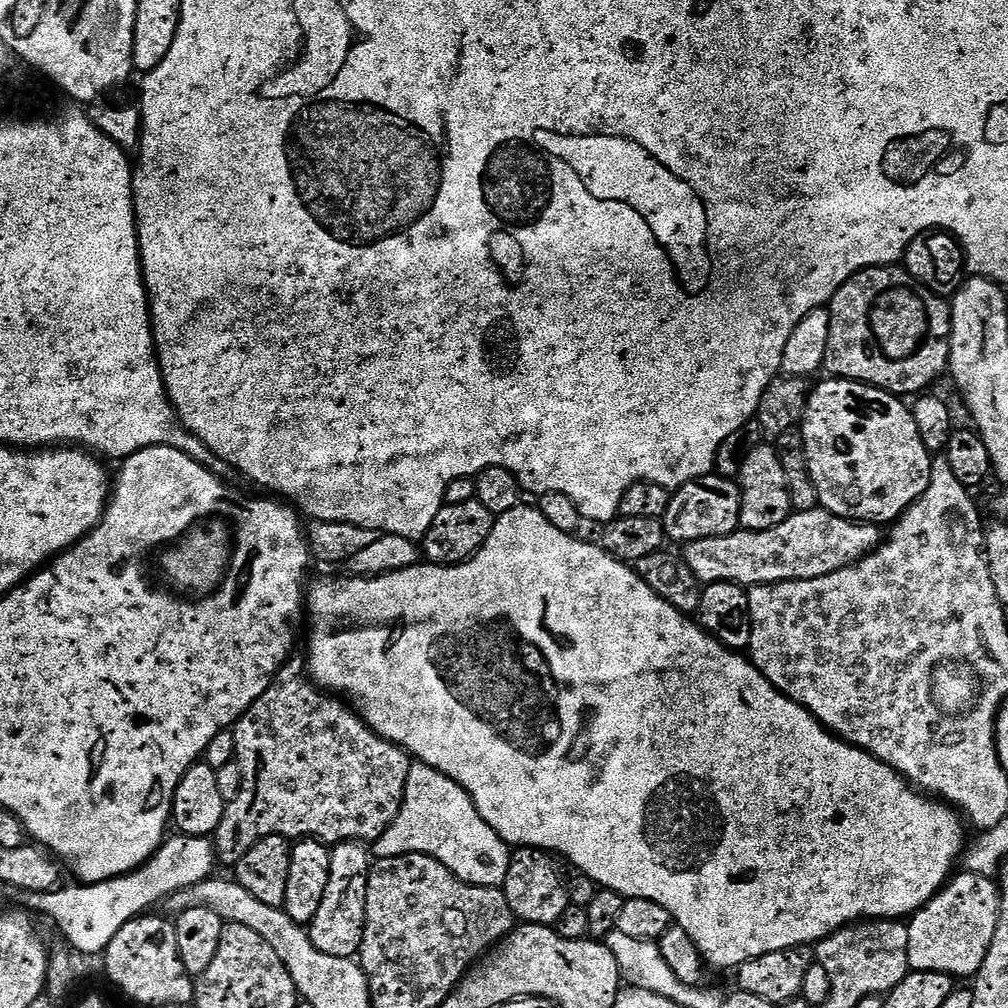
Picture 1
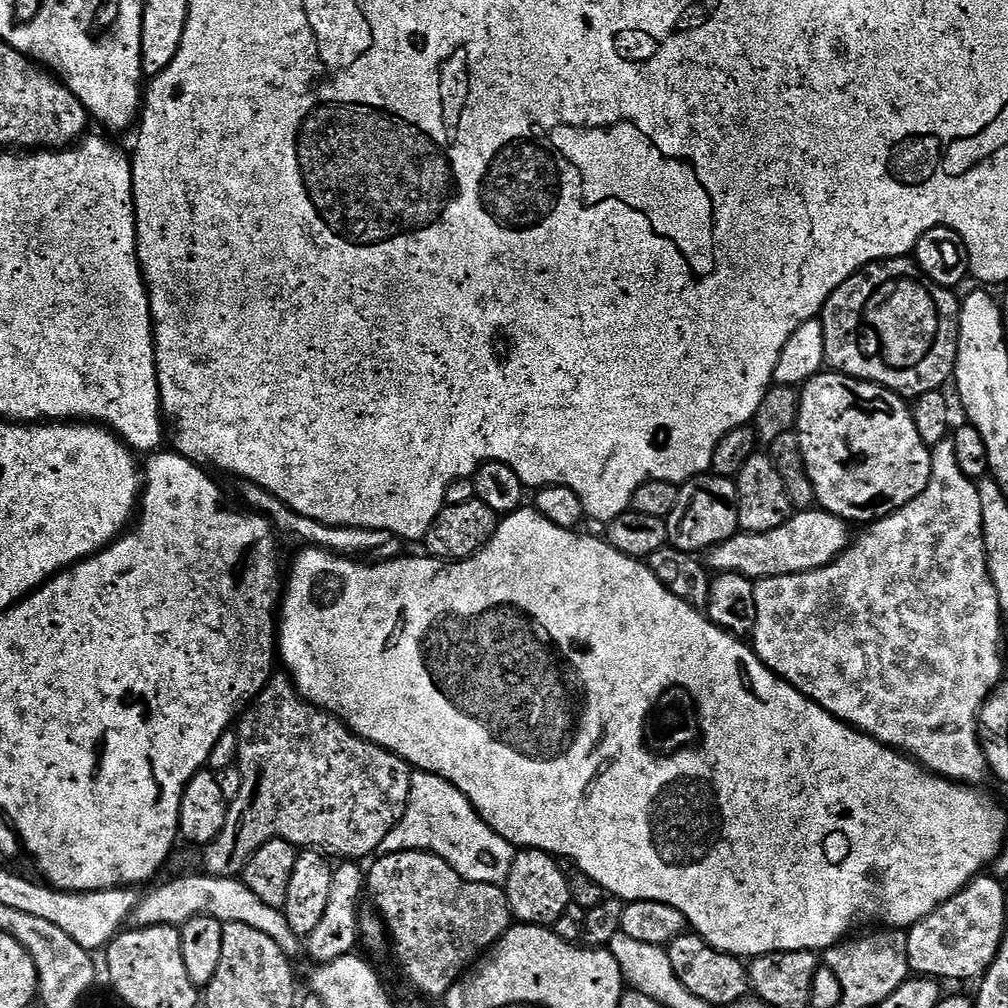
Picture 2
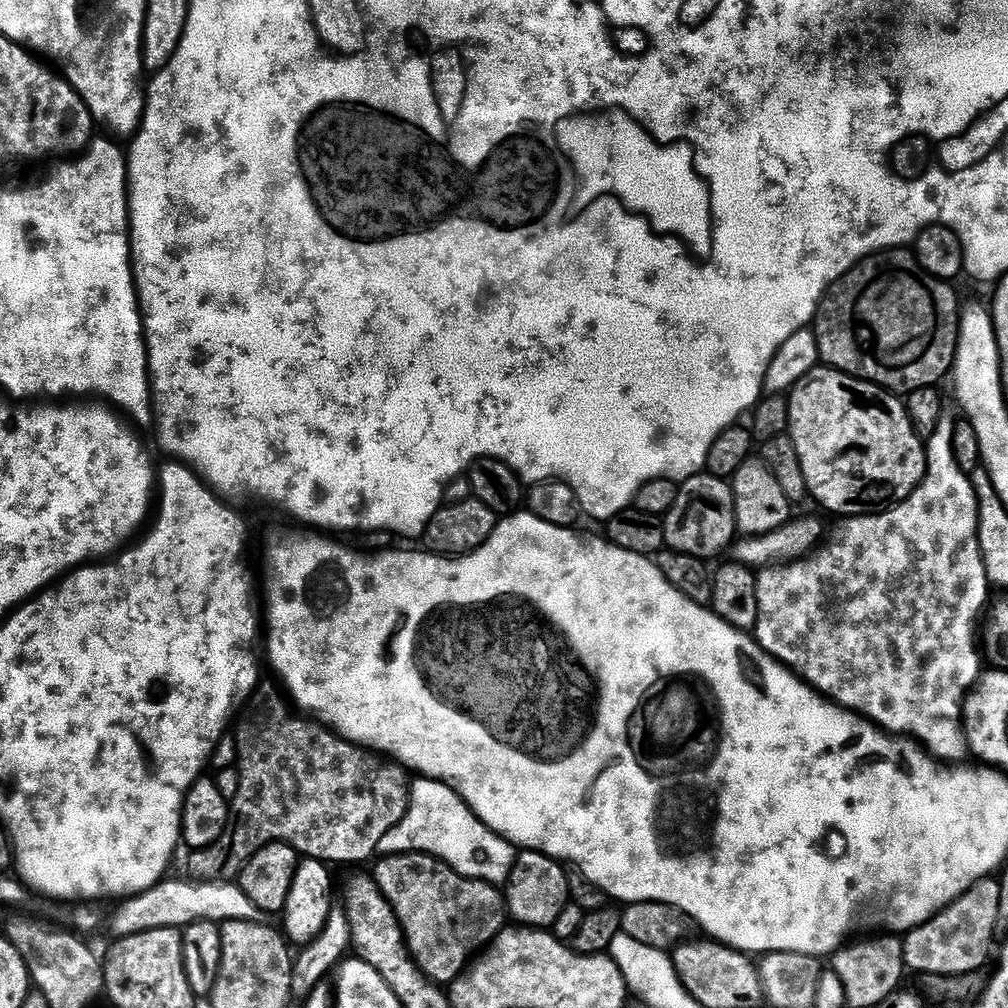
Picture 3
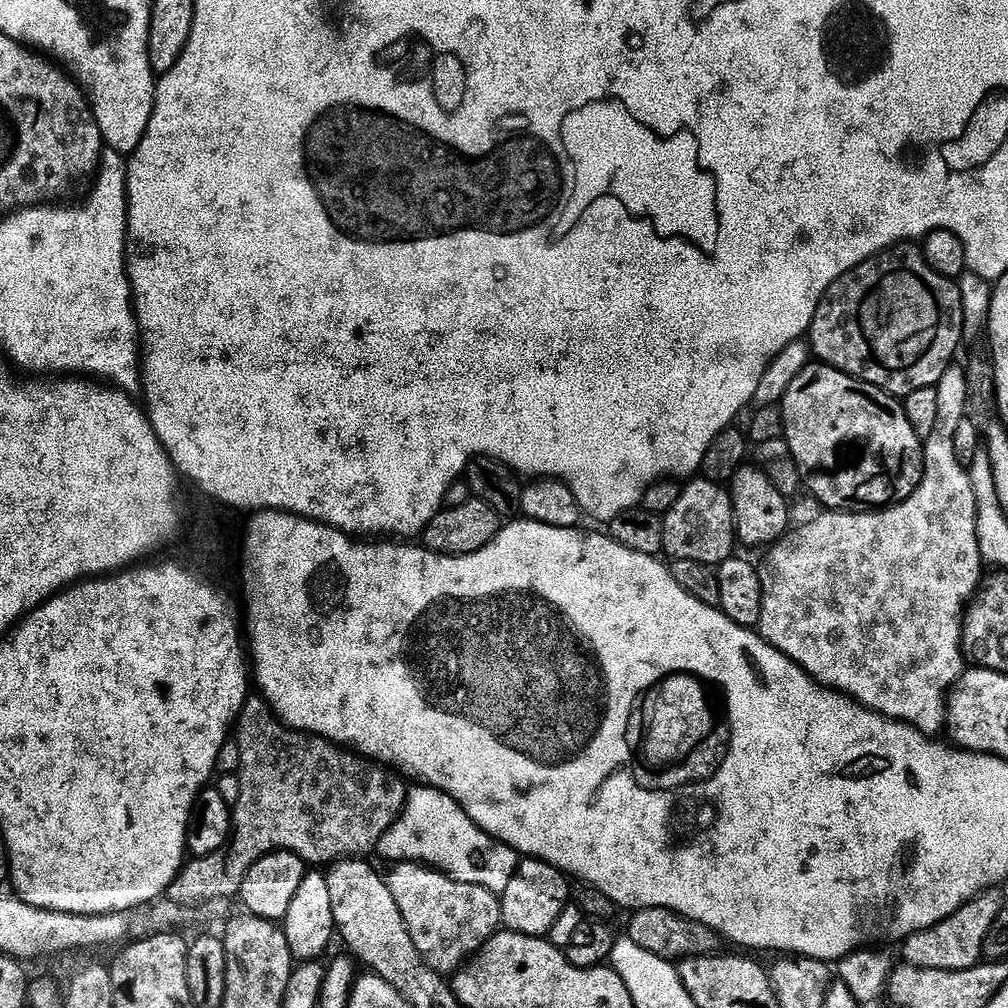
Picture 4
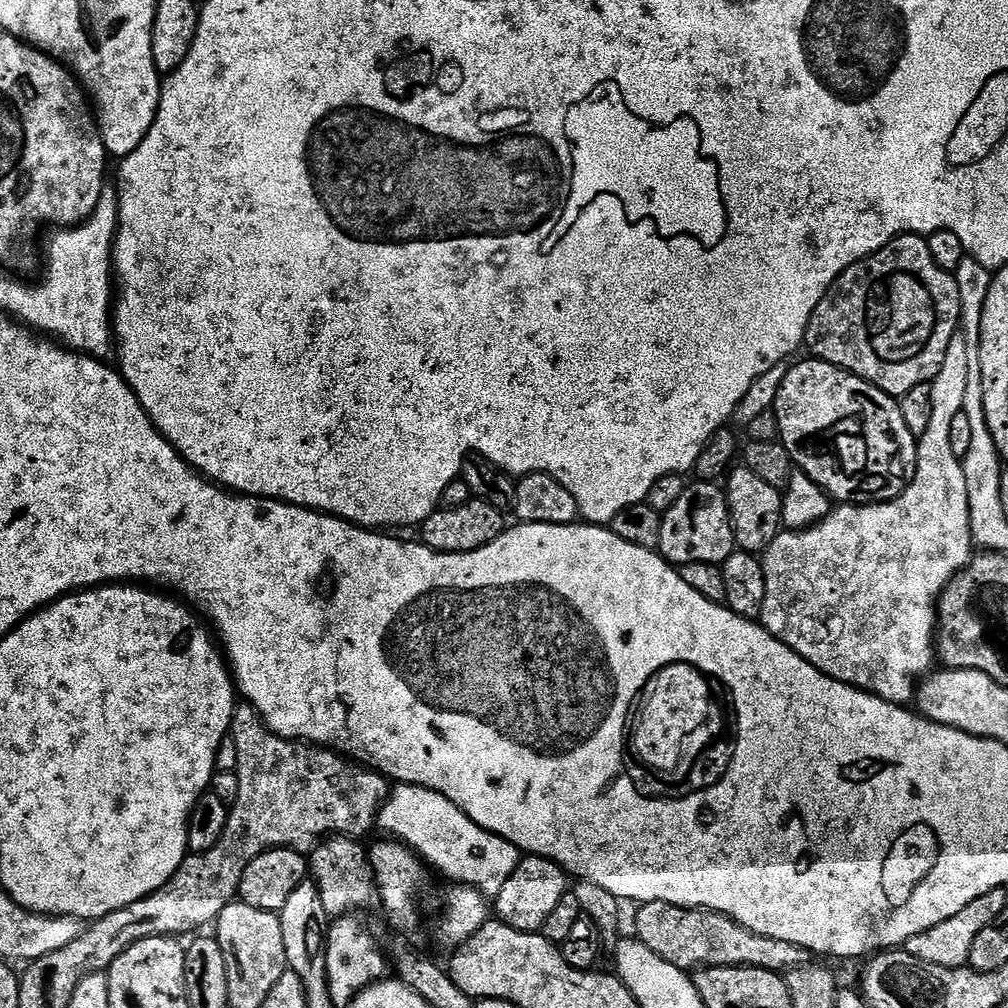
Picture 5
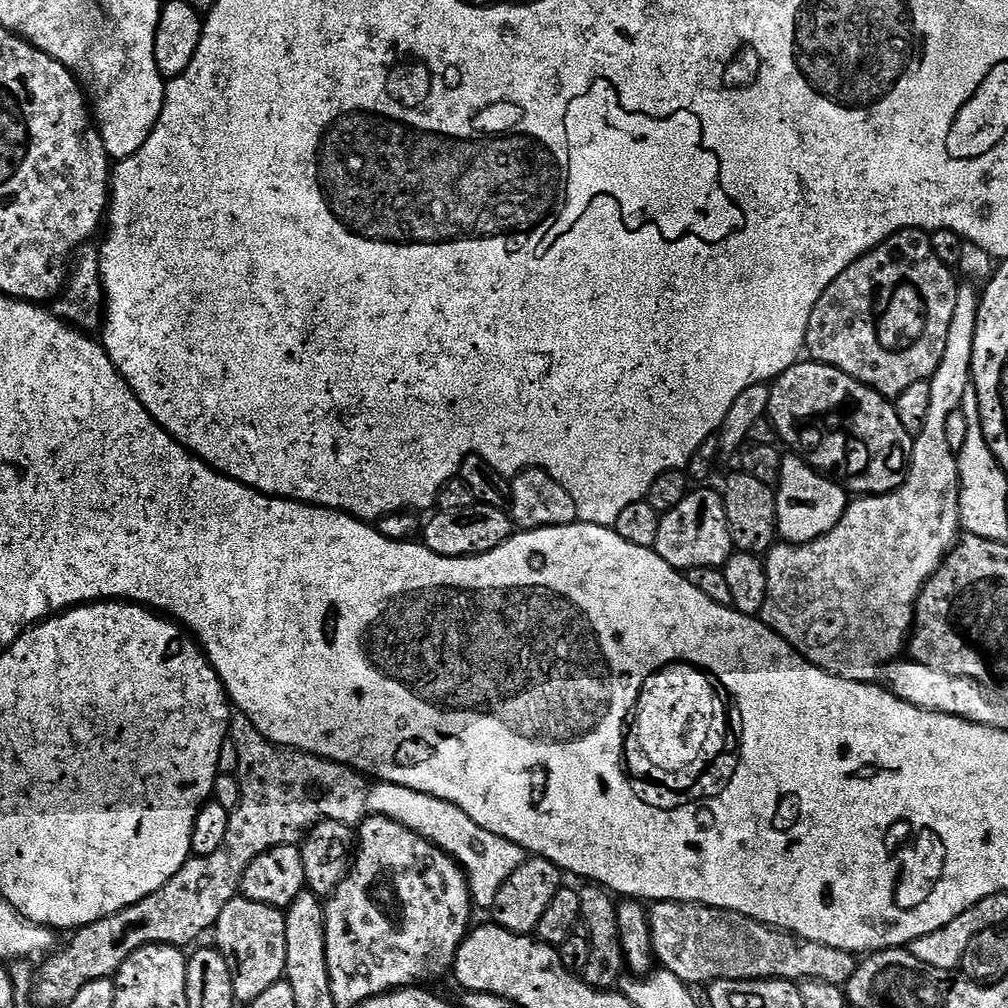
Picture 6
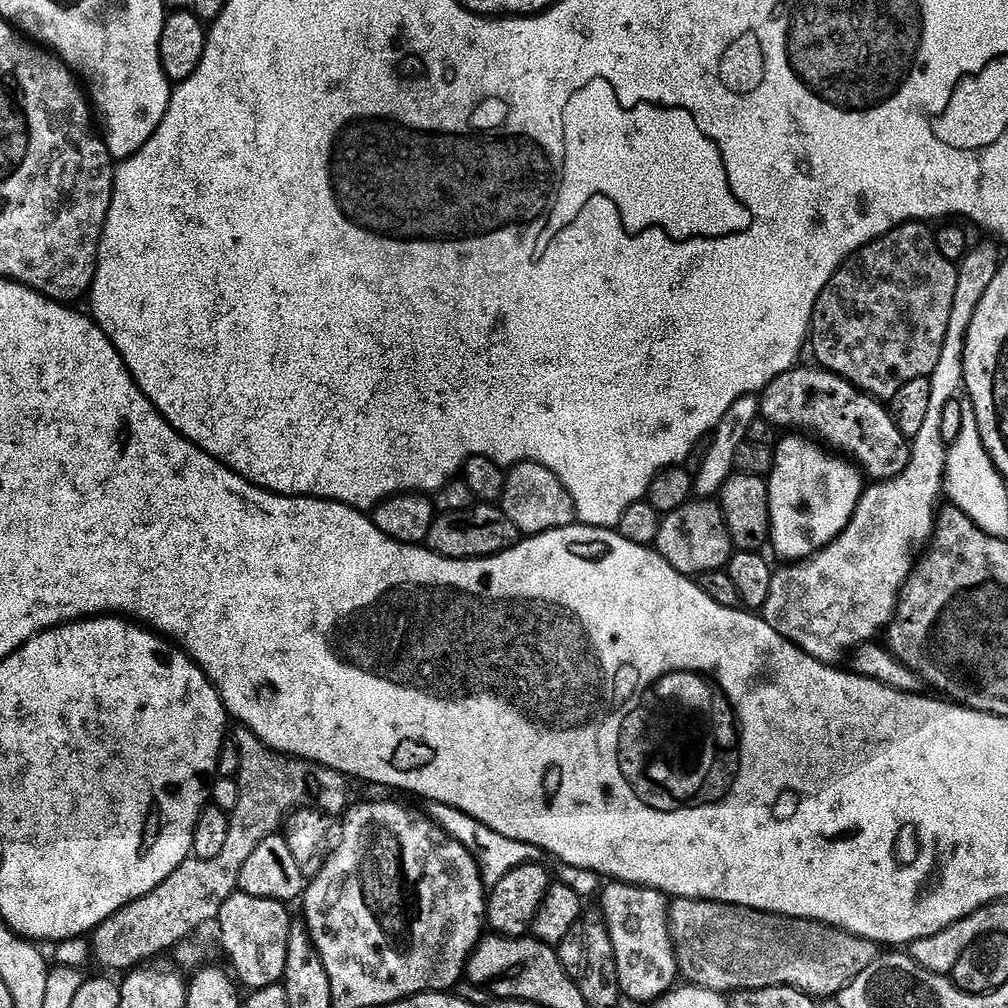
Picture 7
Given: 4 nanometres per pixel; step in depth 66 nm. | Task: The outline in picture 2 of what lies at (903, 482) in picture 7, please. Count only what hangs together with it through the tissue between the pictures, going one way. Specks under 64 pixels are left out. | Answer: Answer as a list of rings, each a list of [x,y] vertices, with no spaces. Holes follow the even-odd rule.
[[[948,438],[941,439],[939,443],[931,449],[932,454],[932,477],[930,482],[922,494],[918,494],[906,506],[902,506],[898,511],[892,512],[888,516],[884,516],[880,520],[873,520],[867,525],[868,528],[860,537],[853,539],[845,548],[841,556],[837,556],[835,560],[830,561],[829,564],[823,565],[820,568],[814,568],[809,572],[798,572],[790,574],[789,576],[765,576],[755,581],[756,589],[754,590],[754,606],[758,606],[758,618],[756,625],[750,637],[751,647],[756,653],[756,657],[762,661],[765,666],[772,669],[777,676],[790,686],[794,686],[803,696],[810,698],[818,706],[822,706],[828,711],[831,716],[837,716],[838,719],[844,721],[845,724],[851,724],[853,728],[859,728],[867,736],[874,737],[878,742],[887,744],[889,748],[895,748],[909,756],[916,761],[917,764],[928,769],[930,772],[936,773],[938,776],[944,777],[945,780],[954,780],[957,782],[980,782],[984,775],[989,775],[990,769],[988,767],[988,760],[984,756],[984,750],[980,743],[978,732],[978,720],[974,715],[974,708],[972,712],[972,700],[983,702],[988,699],[993,690],[1001,683],[1002,677],[1000,675],[1004,672],[1004,660],[1000,657],[1000,615],[1002,609],[1000,606],[1000,596],[996,592],[996,587],[992,585],[992,578],[988,575],[988,554],[984,551],[984,527],[982,526],[982,502],[980,501],[980,489],[971,479],[964,476],[962,470],[959,469],[958,459],[955,458],[955,446],[953,441]]]

